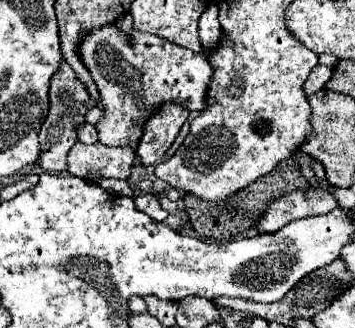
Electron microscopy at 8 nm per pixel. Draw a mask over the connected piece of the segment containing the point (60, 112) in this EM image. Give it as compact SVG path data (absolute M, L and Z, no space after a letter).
M61 61L57 73L51 79L49 85L49 115L39 131L39 143L41 143L41 155L39 155L39 165L45 171L53 171L53 173L61 173L67 167L67 151L71 149L71 145L75 143L75 129L79 129L79 125L85 123L85 115L89 111L87 101L91 99L91 95L87 93L87 87L83 85L83 81L79 81L79 77L75 77L75 71L67 65L67 61Z

